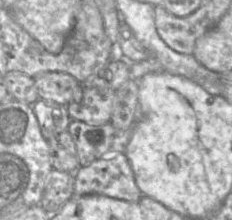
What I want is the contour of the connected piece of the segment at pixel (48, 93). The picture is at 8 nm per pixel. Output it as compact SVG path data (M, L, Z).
M42 72L34 76L40 99L67 105L73 101L77 79L64 72Z

